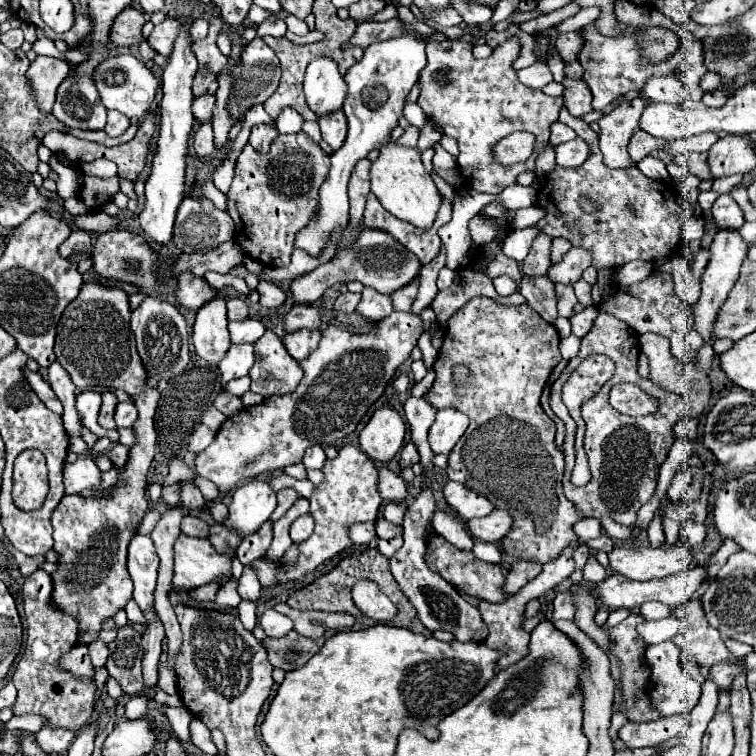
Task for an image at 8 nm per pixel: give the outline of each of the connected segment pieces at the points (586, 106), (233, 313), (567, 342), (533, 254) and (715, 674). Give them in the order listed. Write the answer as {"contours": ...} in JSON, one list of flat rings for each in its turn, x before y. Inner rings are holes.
{"contours":[[[566,77,562,85,564,85,564,105,574,117,592,111,592,93,582,79]],[[228,299,228,321,244,321,250,317,250,307,242,299]],[[570,335,570,337,566,337,566,339,560,341,560,353,562,353,562,357,566,361,570,361,572,357,576,357,578,351,580,351,580,339,576,339,574,335]],[[540,233,534,239,532,249,530,249,528,257,524,259,526,275,546,275,546,271,550,267,550,247,552,247,552,237,548,237,546,233]],[[736,659,736,665,728,665,728,663,714,665,710,669,710,673,706,675,706,681,714,681,720,689,726,689,726,687,730,687,732,679,740,673,744,673,744,661]]]}

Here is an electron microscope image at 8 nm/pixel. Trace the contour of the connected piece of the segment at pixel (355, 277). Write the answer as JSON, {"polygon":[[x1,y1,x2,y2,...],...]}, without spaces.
{"polygon":[[362,229,360,237,356,237,354,241,344,243,328,263,320,265,318,269,298,275,290,281,290,293,294,303,298,305,314,305,322,293,332,287,334,283,346,283,346,281,360,281,366,287,374,287,380,293,394,293,396,289,400,289,402,285,410,283,416,273,420,271,420,263,418,259,408,253,408,249,404,245,400,245,398,241,394,241,388,233,384,231,372,231,372,229]]}

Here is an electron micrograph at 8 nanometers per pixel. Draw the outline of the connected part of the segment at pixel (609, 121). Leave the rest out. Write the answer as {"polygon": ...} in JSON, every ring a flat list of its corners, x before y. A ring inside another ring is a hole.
{"polygon":[[646,97,624,101,606,113,600,123,600,151,608,167,630,167,634,165,627,147,632,133,640,127,640,113,648,107]]}

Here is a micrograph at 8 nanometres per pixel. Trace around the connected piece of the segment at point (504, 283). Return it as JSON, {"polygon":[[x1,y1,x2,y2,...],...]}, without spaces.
{"polygon":[[496,277,494,279,494,287,496,287,496,291,500,293,500,295,512,295,514,291,516,291,516,281,512,281,510,277]]}

